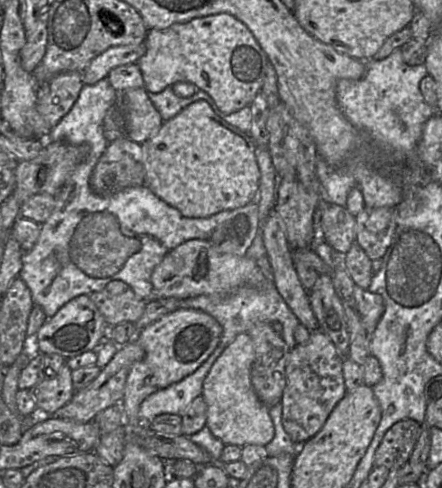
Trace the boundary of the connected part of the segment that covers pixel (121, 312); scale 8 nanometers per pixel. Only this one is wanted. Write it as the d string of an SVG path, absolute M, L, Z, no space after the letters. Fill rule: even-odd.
M121 280L109 282L101 291L89 294L107 325L136 323L144 313L146 302L139 299L131 287Z

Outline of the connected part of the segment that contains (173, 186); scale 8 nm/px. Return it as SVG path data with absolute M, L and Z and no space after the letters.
M198 100L164 121L143 145L145 185L160 199L188 218L206 218L223 210L232 211L255 201L260 183L256 144L250 134L230 125L205 100Z

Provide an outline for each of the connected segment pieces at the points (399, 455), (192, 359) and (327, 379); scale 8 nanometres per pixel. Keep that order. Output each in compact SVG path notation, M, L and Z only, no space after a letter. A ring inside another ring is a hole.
M413 419L396 422L385 433L374 455L374 465L398 469L409 461L422 425Z
M188 308L176 309L141 329L132 340L143 348L145 356L131 365L127 376L123 398L119 403L123 428L125 425L143 423L139 418L143 400L193 373L214 351L222 331L221 325L211 315Z
M320 329L311 331L310 338L304 344L297 344L291 349L286 363L287 383L284 388L282 404L282 423L286 432L296 444L303 444L312 438L324 425L337 403L345 396L343 376L344 357L340 354L332 340Z

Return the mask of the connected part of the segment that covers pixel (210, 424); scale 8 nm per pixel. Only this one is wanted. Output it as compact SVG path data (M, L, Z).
M248 333L238 334L215 360L203 381L202 397L206 403L206 426L211 433L225 445L244 446L256 444L266 446L274 437L275 428L269 408L257 397L251 384L251 368L254 361L254 345Z

